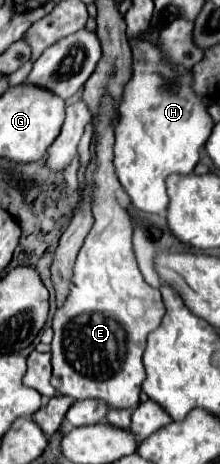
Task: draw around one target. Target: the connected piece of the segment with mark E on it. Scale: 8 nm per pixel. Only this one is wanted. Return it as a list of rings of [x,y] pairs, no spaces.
[[[103,99],[99,117],[93,123],[93,131],[97,133],[97,171],[95,171],[95,203],[93,203],[93,215],[95,225],[91,233],[85,239],[85,245],[81,247],[73,275],[69,285],[69,295],[55,311],[53,317],[53,343],[51,343],[51,363],[53,363],[53,377],[51,385],[61,393],[71,397],[73,401],[83,399],[97,399],[103,401],[109,409],[135,409],[139,405],[139,393],[141,383],[145,381],[145,367],[143,367],[143,351],[147,335],[161,323],[165,315],[165,305],[161,301],[159,289],[153,289],[143,281],[143,275],[137,267],[133,245],[131,245],[131,221],[127,211],[121,207],[117,195],[121,191],[121,185],[115,177],[113,169],[113,131],[111,131],[111,117],[113,117],[113,105],[111,99]]]

